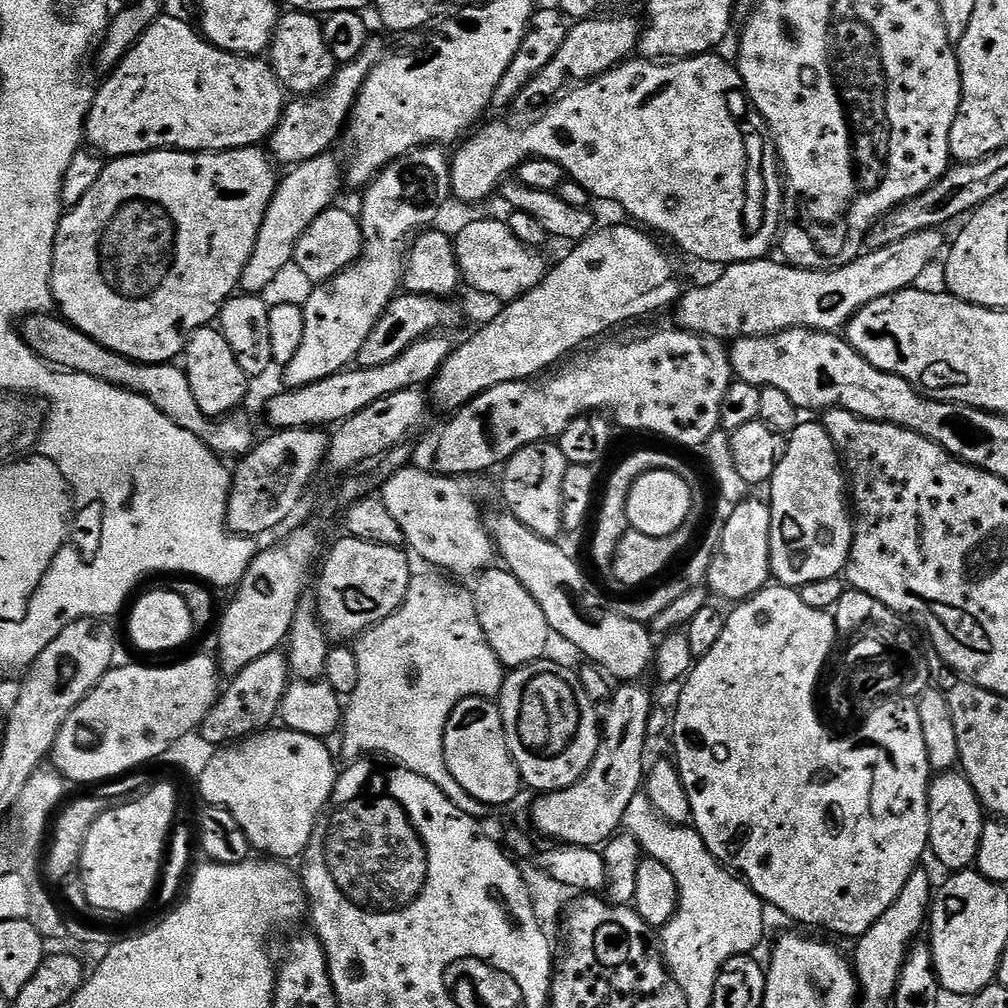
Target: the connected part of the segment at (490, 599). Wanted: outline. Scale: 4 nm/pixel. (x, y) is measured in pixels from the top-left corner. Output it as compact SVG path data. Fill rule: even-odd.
M489 566L475 580L476 588L473 587L471 593L478 610L478 622L486 634L486 642L490 642L505 669L543 660L549 627L546 614L542 614L542 606L534 602L530 590L526 590L526 586L522 586L522 582L518 582L518 578L503 566Z

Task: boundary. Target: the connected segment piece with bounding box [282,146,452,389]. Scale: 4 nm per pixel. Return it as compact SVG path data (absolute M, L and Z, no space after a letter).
M425 146L407 152L405 156L398 157L393 164L387 164L376 175L375 180L363 189L364 201L360 204L360 212L358 211L360 231L364 233L364 246L360 258L334 279L317 283L313 287L316 289L309 294L308 301L303 301L306 331L302 333L302 346L298 346L298 354L294 354L294 359L282 368L285 385L289 389L304 388L307 384L345 371L355 361L358 350L362 350L362 342L370 338L370 330L374 330L388 303L401 291L406 245L417 234L435 225L432 223L439 218L440 207L450 200L452 166L449 153L444 152L447 151L440 146Z

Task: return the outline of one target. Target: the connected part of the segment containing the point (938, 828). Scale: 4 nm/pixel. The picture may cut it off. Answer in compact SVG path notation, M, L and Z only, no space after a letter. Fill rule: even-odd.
M949 770L931 777L928 785L928 846L931 855L936 855L937 862L948 868L949 873L962 872L975 865L985 823L984 807L963 771Z

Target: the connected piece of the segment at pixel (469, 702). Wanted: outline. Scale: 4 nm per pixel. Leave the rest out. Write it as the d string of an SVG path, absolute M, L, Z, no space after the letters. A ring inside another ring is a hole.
M471 696L454 706L444 731L444 757L454 782L478 802L489 806L508 804L522 789L520 771L512 761L500 705L495 699Z

